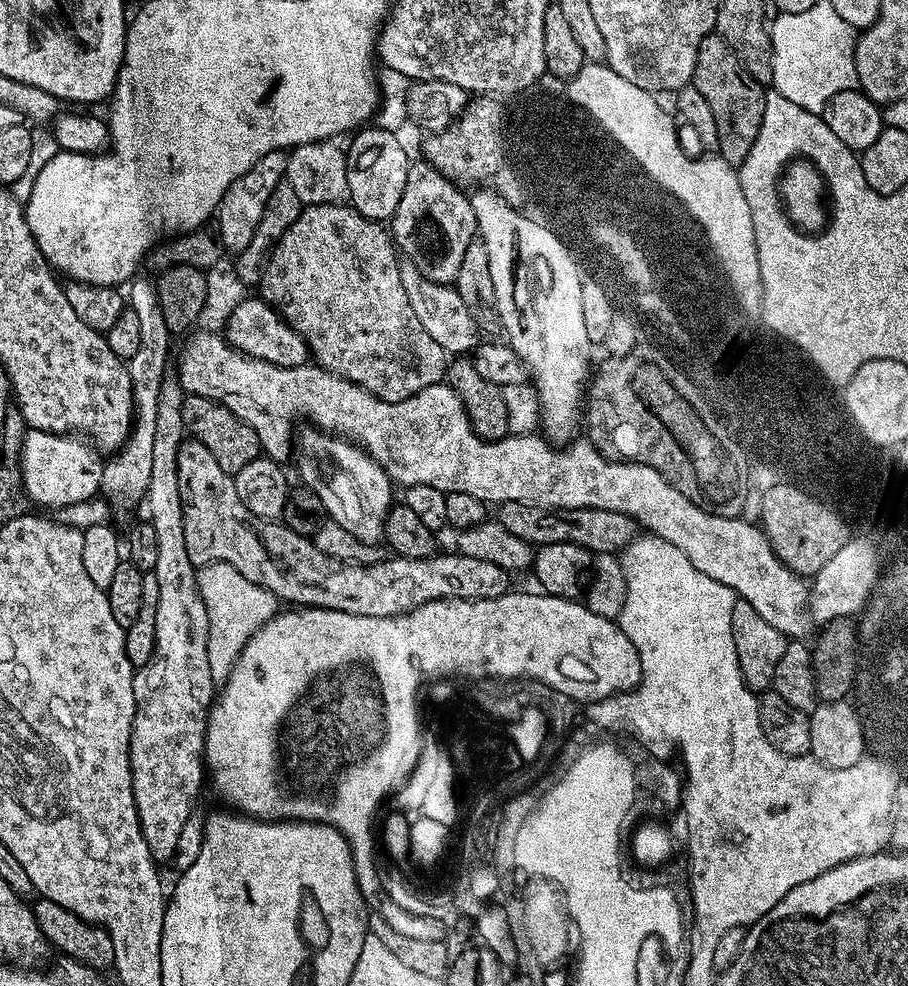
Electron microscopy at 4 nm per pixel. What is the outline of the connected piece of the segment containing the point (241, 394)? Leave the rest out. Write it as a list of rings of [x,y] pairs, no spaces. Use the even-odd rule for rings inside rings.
[[[203,330],[196,333],[197,336],[185,346],[184,353],[180,356],[178,379],[181,387],[185,393],[217,400],[235,416],[242,418],[242,422],[249,424],[258,434],[263,455],[269,460],[284,462],[287,456],[289,459],[290,437],[293,435],[292,408],[297,408],[302,415],[312,419],[309,421],[315,427],[359,444],[379,462],[396,486],[434,486],[434,490],[442,490],[446,494],[474,494],[474,498],[492,506],[502,505],[509,500],[541,504],[543,508],[597,508],[626,514],[641,529],[670,542],[670,546],[678,546],[678,550],[682,550],[682,554],[686,554],[686,558],[690,558],[690,562],[694,562],[694,566],[702,570],[702,574],[722,582],[739,599],[750,602],[750,606],[758,610],[758,615],[770,622],[770,626],[774,626],[774,630],[778,630],[784,637],[808,638],[812,632],[814,621],[810,615],[809,585],[805,577],[792,572],[780,561],[778,554],[774,554],[763,528],[753,521],[752,525],[745,518],[719,516],[694,506],[694,502],[690,502],[686,494],[679,492],[666,477],[650,466],[608,460],[584,438],[573,439],[567,446],[561,447],[564,448],[561,452],[555,452],[552,449],[555,447],[540,434],[509,434],[501,440],[480,440],[470,426],[464,403],[446,382],[426,386],[426,390],[402,402],[386,402],[325,368],[311,363],[297,368],[279,368],[270,362],[242,355],[237,348],[231,348],[223,335]]]

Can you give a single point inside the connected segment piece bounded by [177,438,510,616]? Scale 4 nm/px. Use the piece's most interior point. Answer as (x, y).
(218, 525)

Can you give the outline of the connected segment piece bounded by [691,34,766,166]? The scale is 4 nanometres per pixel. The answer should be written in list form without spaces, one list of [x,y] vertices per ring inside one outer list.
[[[713,34],[700,44],[691,87],[696,88],[698,94],[706,98],[706,106],[710,106],[716,127],[715,151],[726,163],[738,166],[750,154],[754,138],[758,138],[764,113],[765,85],[759,84],[742,66],[742,62],[738,62],[734,50],[730,50],[722,37]]]

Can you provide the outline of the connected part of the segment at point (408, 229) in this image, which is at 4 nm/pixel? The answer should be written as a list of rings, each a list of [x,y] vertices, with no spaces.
[[[417,158],[409,163],[406,190],[402,190],[402,202],[392,215],[390,235],[403,259],[434,283],[451,285],[455,281],[466,246],[478,232],[471,199],[463,194],[427,160]]]

